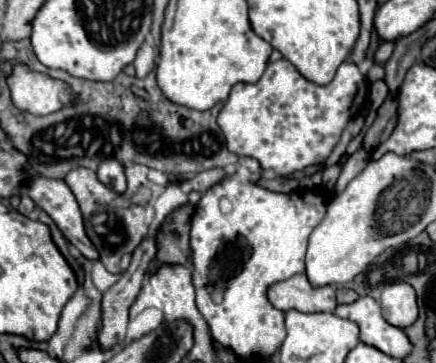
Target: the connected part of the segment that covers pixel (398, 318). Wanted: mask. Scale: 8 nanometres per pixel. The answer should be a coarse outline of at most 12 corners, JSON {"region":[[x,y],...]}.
{"region":[[388,284],[382,298],[386,322],[408,328],[418,318],[410,284]]}

